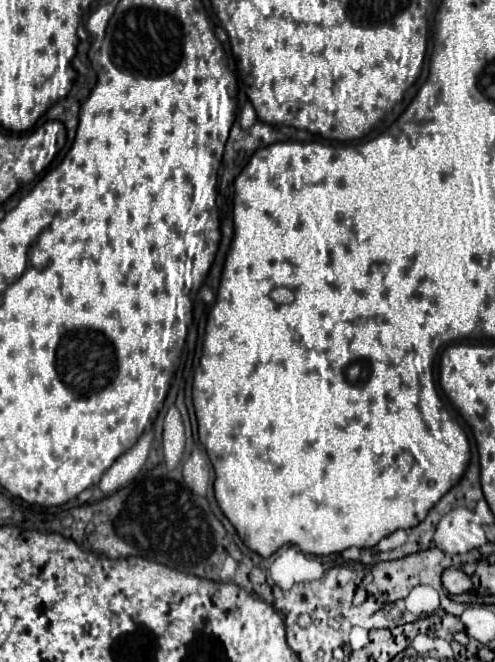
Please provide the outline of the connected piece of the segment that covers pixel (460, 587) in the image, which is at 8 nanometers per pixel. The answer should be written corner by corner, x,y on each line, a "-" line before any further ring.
448,568
442,574
442,584
450,594
464,594
472,588
472,580
462,570
452,570
452,568

